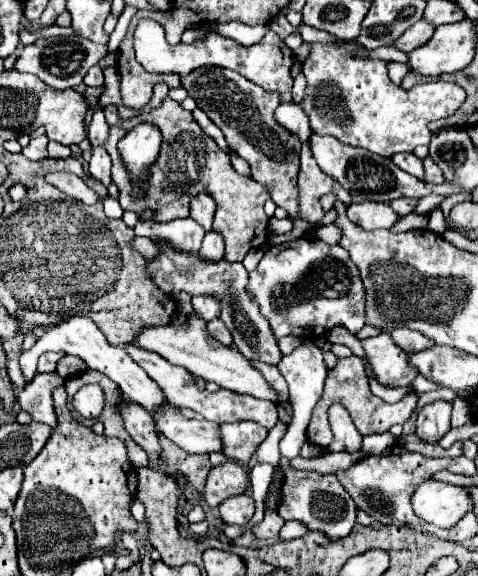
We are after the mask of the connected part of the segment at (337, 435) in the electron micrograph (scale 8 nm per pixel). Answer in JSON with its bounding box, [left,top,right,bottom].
[328,403,362,453]

